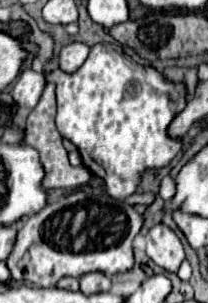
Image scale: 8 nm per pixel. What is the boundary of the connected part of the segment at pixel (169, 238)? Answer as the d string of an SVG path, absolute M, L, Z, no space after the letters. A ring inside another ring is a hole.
M159 223L149 229L145 241L147 241L147 257L161 269L177 273L179 265L185 259L185 251L179 237L167 225Z

